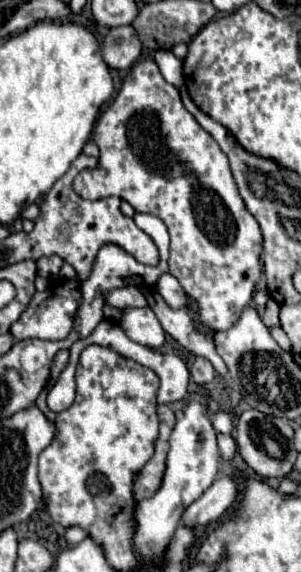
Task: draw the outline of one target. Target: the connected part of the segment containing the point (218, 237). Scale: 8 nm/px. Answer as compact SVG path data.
M141 60L129 70L119 94L99 116L93 128L93 140L101 150L99 166L95 170L83 170L75 178L75 192L89 200L117 196L127 200L135 210L159 216L171 234L169 274L173 274L183 290L197 302L201 322L217 332L233 326L241 310L251 302L261 278L261 230L237 194L237 184L223 150L209 132L197 126L197 120L181 102L179 90L163 80L153 60Z

